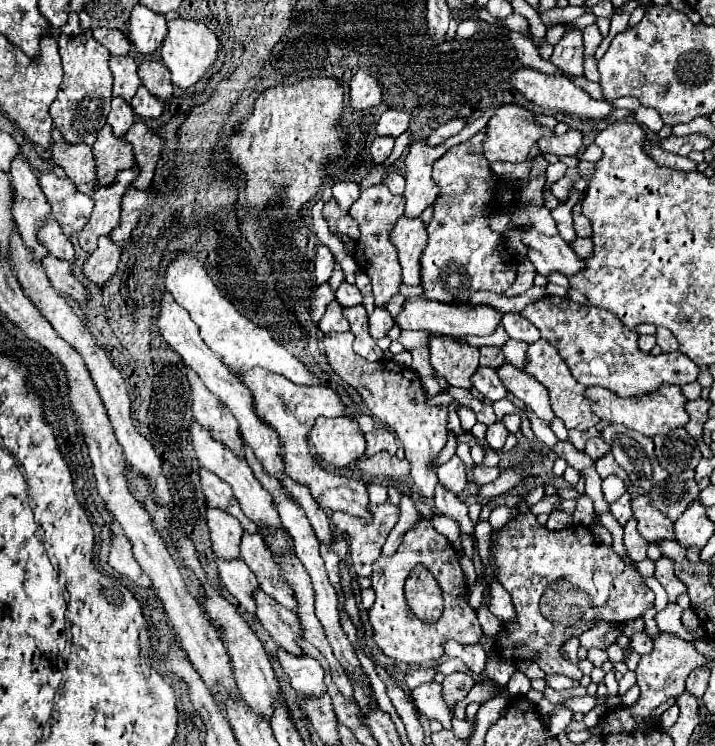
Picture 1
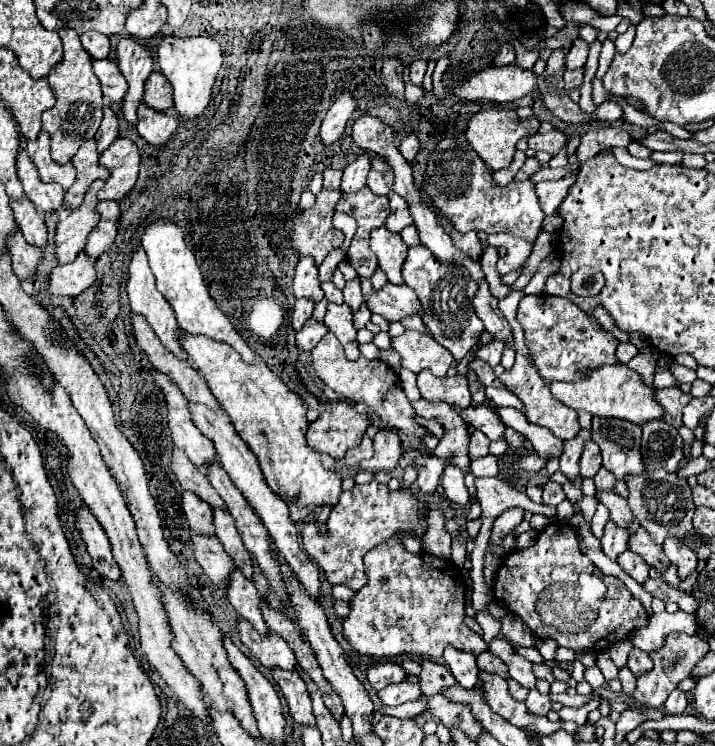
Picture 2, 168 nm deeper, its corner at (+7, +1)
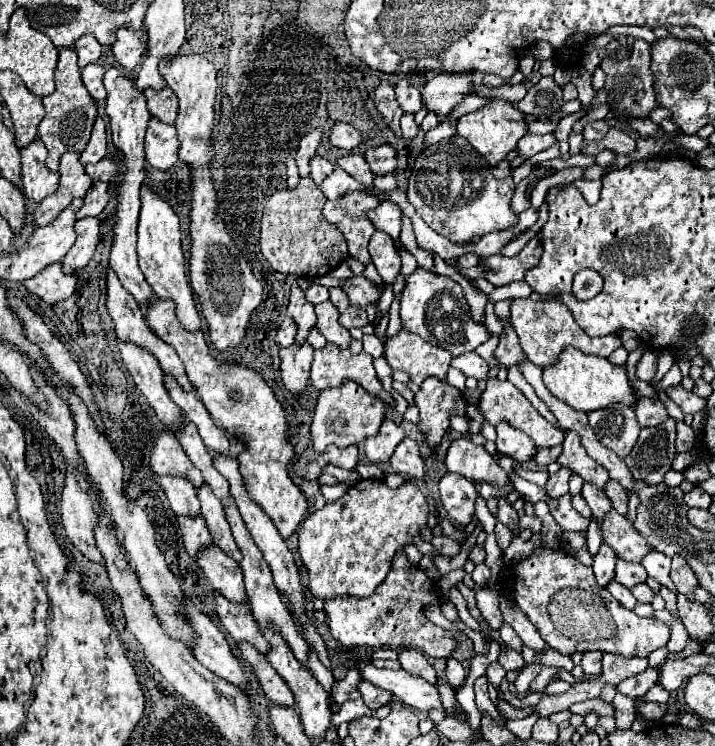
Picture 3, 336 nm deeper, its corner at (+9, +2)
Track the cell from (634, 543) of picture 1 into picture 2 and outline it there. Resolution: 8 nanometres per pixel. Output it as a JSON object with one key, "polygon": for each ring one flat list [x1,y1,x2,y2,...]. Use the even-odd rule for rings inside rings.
{"polygon":[[625,550,619,558,617,558,617,564,639,584,643,584,649,576,649,566,643,562,641,556,637,556,635,552,631,550]]}

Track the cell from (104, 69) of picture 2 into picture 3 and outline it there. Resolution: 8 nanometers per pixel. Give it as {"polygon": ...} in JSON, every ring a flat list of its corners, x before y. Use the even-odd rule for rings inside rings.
{"polygon":[[91,63,81,69,81,79,83,79,87,91,91,93,91,97,97,101,105,99,105,95,107,95,105,85,103,85,103,75,105,75,105,67,99,63]]}

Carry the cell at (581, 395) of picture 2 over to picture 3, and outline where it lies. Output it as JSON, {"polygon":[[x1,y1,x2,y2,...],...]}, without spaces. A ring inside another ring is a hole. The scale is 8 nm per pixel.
{"polygon":[[565,349,561,353,561,361,557,365,543,369,543,383,557,399,561,399,569,407,585,411,585,413,601,409,601,407,609,407,615,403,623,403,623,405,637,403,637,397,635,397,633,387,629,385,625,367,611,365,603,357,593,357,593,355,589,357,575,349]]}

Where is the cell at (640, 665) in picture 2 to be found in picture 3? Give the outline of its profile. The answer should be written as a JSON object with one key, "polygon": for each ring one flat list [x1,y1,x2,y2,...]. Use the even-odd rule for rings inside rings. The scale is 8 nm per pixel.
{"polygon":[[649,667,647,671,633,675,633,677,625,679,623,683,619,683,617,691,623,695,629,695,629,697,639,697,639,695,645,695,655,683,657,683,657,669]]}

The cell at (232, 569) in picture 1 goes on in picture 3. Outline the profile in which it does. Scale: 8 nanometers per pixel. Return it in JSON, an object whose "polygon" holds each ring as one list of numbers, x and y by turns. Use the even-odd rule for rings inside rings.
{"polygon":[[177,517,177,523,183,537,183,545,193,559,197,559,201,549,213,545,213,539,203,517]]}

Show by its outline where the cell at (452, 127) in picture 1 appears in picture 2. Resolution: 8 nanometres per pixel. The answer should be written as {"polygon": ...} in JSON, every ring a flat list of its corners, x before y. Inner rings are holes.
{"polygon":[[407,136,403,142,401,142,401,146,399,146,399,152,401,152,401,156,407,160,407,162,411,162,413,158,415,158,415,154,419,152,419,140,417,140,417,136]]}

